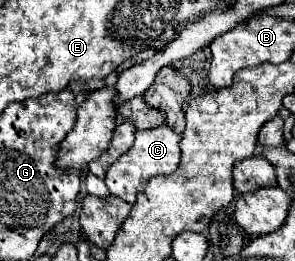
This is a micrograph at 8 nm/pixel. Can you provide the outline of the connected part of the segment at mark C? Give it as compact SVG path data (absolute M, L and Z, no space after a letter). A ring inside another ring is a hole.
M159 125L155 129L135 131L133 147L125 155L121 155L117 159L117 163L113 163L113 167L109 167L109 171L107 171L105 185L109 187L109 193L121 197L123 201L135 203L135 193L145 187L149 177L169 175L169 173L173 173L177 169L177 165L181 161L179 159L181 157L179 141L181 141L181 135L173 133L173 129L167 127L167 125Z

